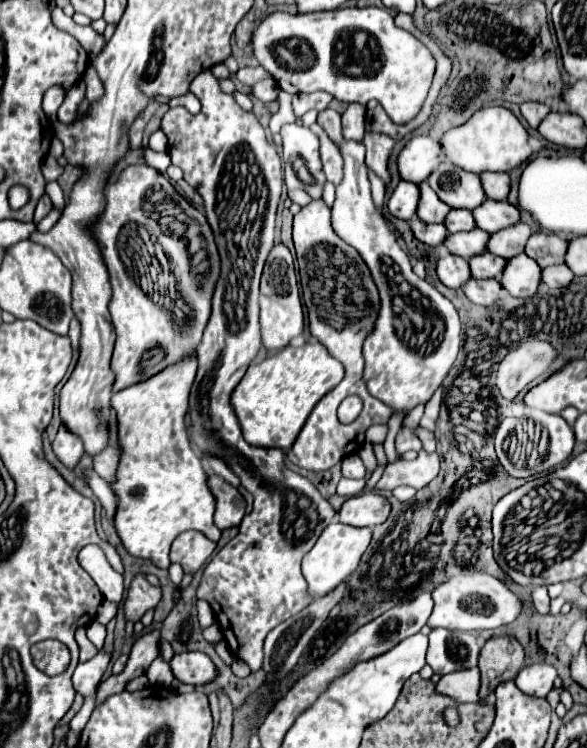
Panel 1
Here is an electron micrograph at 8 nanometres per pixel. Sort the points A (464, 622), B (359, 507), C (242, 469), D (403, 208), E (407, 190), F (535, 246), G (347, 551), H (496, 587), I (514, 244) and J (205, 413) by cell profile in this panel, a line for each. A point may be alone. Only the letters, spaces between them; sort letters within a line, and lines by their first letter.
A H
B
C J
D E
F
G
I

